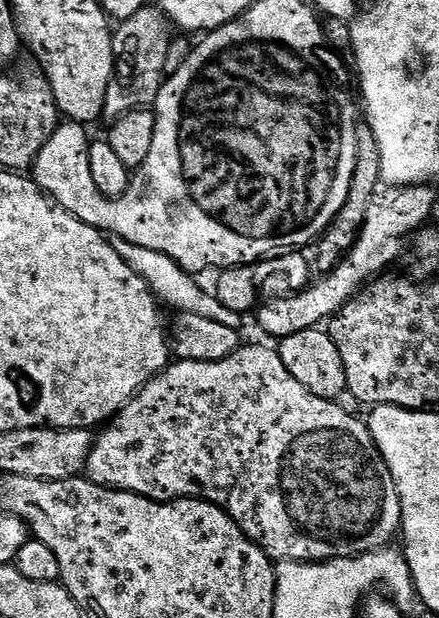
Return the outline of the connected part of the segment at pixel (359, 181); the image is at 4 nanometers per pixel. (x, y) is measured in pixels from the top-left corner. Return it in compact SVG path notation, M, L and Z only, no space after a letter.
M359 120L356 124L356 168L352 176L348 200L344 208L340 208L338 215L328 224L325 232L314 239L304 250L311 275L321 276L332 273L346 257L346 253L354 246L354 241L358 238L358 230L364 224L364 215L368 212L368 200L372 200L381 182L380 148L376 148L376 136L372 136L372 128L364 120Z

